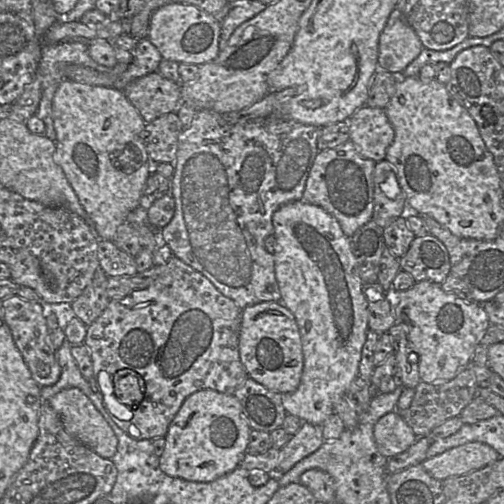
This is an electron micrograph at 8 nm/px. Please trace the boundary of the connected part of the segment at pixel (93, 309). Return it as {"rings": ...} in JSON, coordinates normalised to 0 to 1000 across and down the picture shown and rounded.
{"rings":[[[194,530],[179,563],[141,603],[147,625],[171,647],[202,623],[218,597],[210,579],[212,558],[214,548]]]}

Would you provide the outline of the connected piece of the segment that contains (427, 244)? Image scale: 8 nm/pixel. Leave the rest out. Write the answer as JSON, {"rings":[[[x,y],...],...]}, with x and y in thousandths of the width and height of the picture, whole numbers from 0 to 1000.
{"rings":[[[855,464],[823,470],[808,502],[792,514],[794,536],[813,544],[823,560],[855,558],[875,565],[895,540],[893,512],[883,486]]]}

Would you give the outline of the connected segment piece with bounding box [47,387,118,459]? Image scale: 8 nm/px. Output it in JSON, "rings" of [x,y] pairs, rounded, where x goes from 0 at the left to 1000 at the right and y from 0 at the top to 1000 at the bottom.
{"rings":[[[151,768],[129,770],[103,786],[93,800],[115,821],[135,861],[204,909],[220,911],[226,905],[234,871],[204,823],[163,774]]]}

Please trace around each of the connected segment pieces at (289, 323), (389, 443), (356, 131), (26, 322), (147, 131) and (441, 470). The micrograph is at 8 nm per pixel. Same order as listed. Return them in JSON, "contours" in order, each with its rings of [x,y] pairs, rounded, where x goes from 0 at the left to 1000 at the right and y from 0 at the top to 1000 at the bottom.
{"contours":[[[[518,599],[480,613],[474,700],[494,748],[530,772],[569,782],[591,770],[601,736],[595,659],[583,625],[558,599]]],[[[786,812],[746,839],[742,871],[750,895],[762,907],[776,909],[806,895],[829,867]]],[[[722,208],[685,240],[692,240],[694,278],[718,312],[746,323],[764,315],[784,264],[762,216]]],[[[36,585],[4,597],[12,643],[22,655],[26,675],[46,706],[65,752],[79,768],[107,764],[119,750],[121,728],[111,714],[109,696],[97,681],[97,653],[91,641],[91,605],[85,599],[50,595]]],[[[349,222],[290,244],[280,274],[304,323],[347,323],[353,276],[361,260],[361,244]]],[[[931,877],[839,915],[851,942],[867,952],[907,946],[950,933],[980,919],[992,903],[956,877]]]]}

